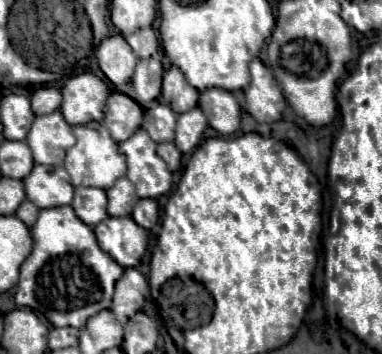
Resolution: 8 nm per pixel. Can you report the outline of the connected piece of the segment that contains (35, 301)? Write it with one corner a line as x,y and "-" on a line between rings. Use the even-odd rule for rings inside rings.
70,205
40,209
40,217
32,227
32,239
34,239
32,253
20,267
20,281
16,291
18,305
42,313
54,327
82,327
88,321
88,317
110,307
114,285
118,277
122,277
124,269
108,253
102,253
102,249
98,249
92,229
76,217

